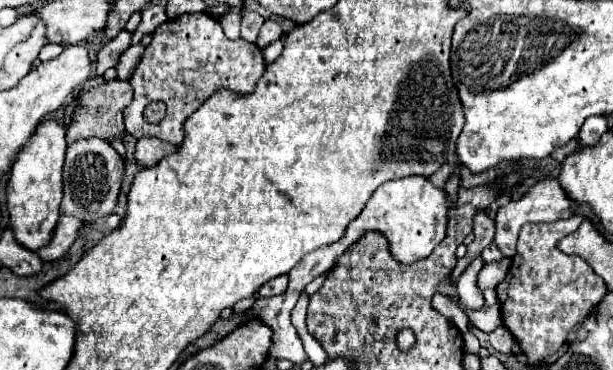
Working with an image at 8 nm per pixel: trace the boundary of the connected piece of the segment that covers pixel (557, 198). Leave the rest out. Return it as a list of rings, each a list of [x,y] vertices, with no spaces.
[[[549,178],[549,180],[541,180],[535,186],[531,186],[527,190],[527,194],[521,200],[509,202],[505,206],[501,206],[497,210],[497,218],[495,218],[495,246],[503,252],[503,256],[513,256],[515,252],[515,244],[517,244],[517,236],[521,232],[521,228],[529,222],[557,222],[563,218],[569,218],[575,210],[575,202],[567,198],[565,190],[559,186],[557,180]]]

